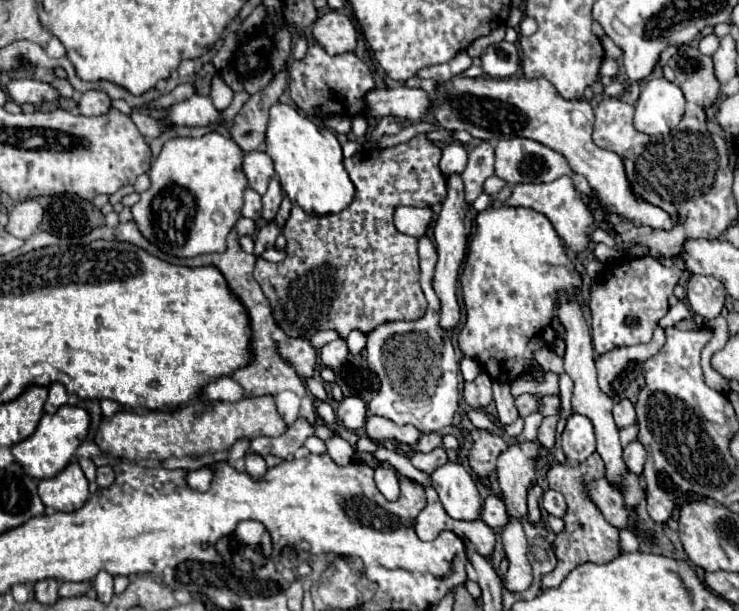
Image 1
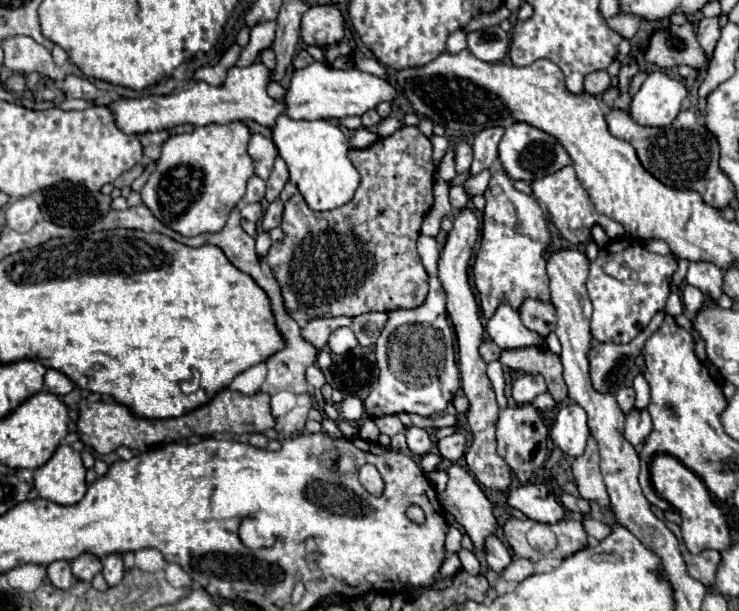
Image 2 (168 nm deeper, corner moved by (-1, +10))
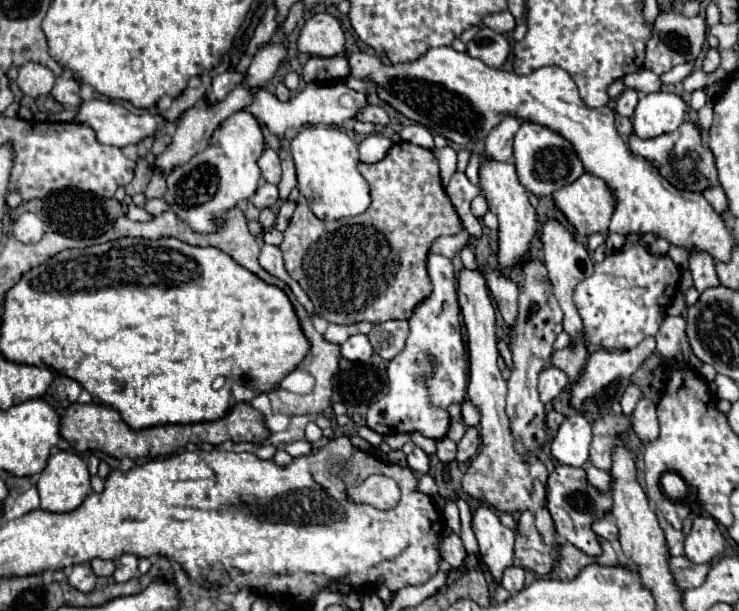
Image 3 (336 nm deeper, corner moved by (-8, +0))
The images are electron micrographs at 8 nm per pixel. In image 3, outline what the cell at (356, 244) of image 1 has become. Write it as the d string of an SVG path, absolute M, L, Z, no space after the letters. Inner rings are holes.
M399 141L395 143L389 153L377 161L377 163L359 163L359 173L367 179L369 187L371 187L371 205L365 213L361 215L355 215L355 217L347 217L347 219L337 219L337 221L321 221L313 215L313 211L307 207L305 199L297 203L297 209L293 213L293 219L285 231L285 239L281 243L281 251L283 251L283 259L285 259L285 269L287 273L301 285L301 289L309 295L313 307L315 307L315 317L319 319L325 319L329 323L337 323L337 325L353 325L353 323L359 323L359 321L369 321L369 323L383 323L383 321L389 321L389 319L409 319L415 311L415 307L419 303L423 303L423 299L427 299L431 295L431 279L427 275L427 269L425 269L425 263L427 263L427 253L429 253L429 247L433 243L435 237L441 237L441 235L455 235L461 231L461 219L459 215L455 213L445 189L441 187L441 181L439 181L439 165L437 165L437 159L433 155L431 149L425 149L425 147L419 147L419 145L413 145L409 141Z

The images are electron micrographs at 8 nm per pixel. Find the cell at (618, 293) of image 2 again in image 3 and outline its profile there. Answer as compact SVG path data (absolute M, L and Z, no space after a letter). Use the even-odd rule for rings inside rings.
M635 233L629 235L629 241L625 247L621 247L617 253L607 255L603 263L597 263L595 273L575 287L573 301L583 319L587 341L609 351L613 349L625 351L625 349L637 347L645 337L655 335L659 325L663 323L663 313L667 311L675 295L679 277L681 277L681 269L667 255L653 255L645 245L639 243L639 235Z

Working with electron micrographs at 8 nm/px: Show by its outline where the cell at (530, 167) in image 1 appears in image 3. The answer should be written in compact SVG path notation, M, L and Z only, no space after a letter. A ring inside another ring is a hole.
M525 121L521 125L521 129L515 133L513 157L515 157L515 167L517 167L521 185L537 197L551 195L553 191L573 183L575 179L579 179L585 173L585 169L569 141L565 141L559 133L555 133L551 129L529 123L529 121Z

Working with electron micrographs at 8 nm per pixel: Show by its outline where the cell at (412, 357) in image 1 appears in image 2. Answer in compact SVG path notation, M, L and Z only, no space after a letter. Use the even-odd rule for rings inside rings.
M420 235L418 255L429 277L428 295L416 309L396 309L388 313L388 323L376 341L378 385L364 401L364 409L372 419L398 413L416 413L422 417L444 413L460 387L460 373L454 359L454 335L446 313L446 293L438 281L440 249L436 239Z

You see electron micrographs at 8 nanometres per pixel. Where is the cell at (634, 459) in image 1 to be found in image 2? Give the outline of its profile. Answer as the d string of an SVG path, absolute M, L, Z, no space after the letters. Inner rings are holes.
M636 407L626 415L626 439L634 445L634 447L640 447L644 443L644 439L648 437L648 433L652 431L652 419L648 415L646 409L638 411Z

